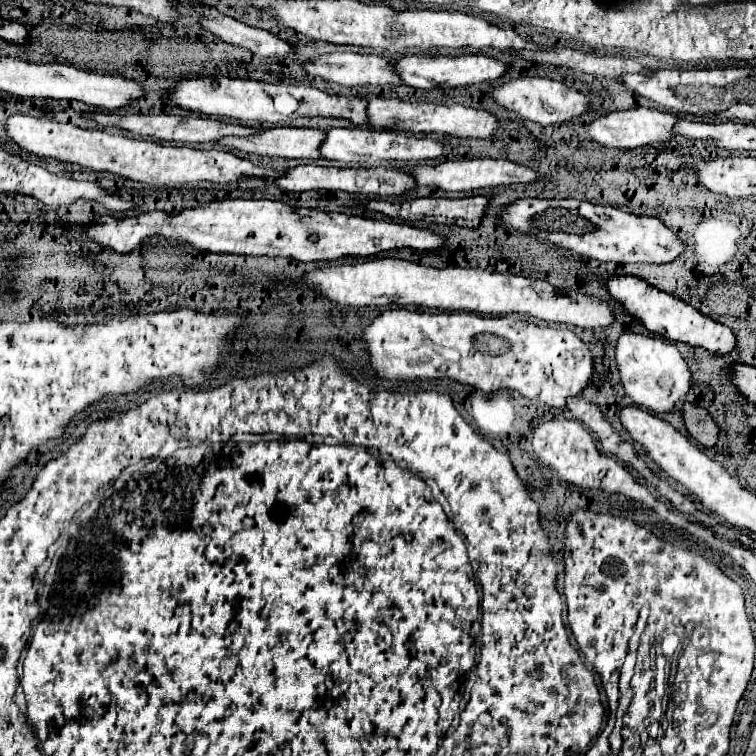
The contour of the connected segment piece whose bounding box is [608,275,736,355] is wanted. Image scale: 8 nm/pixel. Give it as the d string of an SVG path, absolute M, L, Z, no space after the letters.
M612 277L608 279L608 291L612 293L612 297L616 301L620 301L624 305L624 309L638 321L642 323L648 331L658 333L670 341L680 341L692 347L702 347L714 355L728 355L736 349L736 337L734 331L726 325L720 325L716 321L712 321L710 317L702 315L698 309L690 307L688 303L662 293L650 285L646 285L646 281L638 279L638 277Z

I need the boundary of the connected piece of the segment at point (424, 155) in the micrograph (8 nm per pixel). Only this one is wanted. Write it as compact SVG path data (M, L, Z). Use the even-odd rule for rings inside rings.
M340 127L340 129L330 129L326 133L326 141L320 147L320 153L324 159L334 159L342 161L346 165L368 165L376 161L430 161L430 159L440 159L444 155L444 145L438 139L432 137L406 137L394 131L374 131L370 127Z

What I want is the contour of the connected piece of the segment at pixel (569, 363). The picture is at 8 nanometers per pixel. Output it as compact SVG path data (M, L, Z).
M384 311L372 321L364 333L364 343L370 351L372 365L382 379L452 379L472 385L484 393L498 389L512 389L528 399L540 399L548 407L564 407L566 399L582 393L594 377L594 359L586 343L582 343L570 329L538 327L514 315L482 317L476 313L418 313L418 311Z

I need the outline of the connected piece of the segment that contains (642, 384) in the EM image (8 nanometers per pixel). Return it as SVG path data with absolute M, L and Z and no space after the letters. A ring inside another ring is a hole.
M624 333L616 345L616 363L628 397L652 413L670 413L692 389L692 373L674 343L660 337Z

